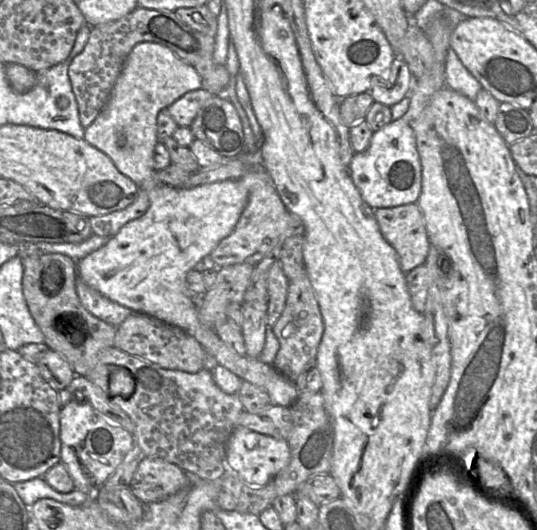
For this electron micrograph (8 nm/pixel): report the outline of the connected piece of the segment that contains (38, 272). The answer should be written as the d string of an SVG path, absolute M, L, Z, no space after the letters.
M49 253L46 255L29 255L21 258L23 265L22 291L36 325L44 335L46 346L61 354L71 365L75 375L85 377L95 366L99 353L114 346L116 327L92 315L81 303L76 290L77 267L76 261L67 255Z

